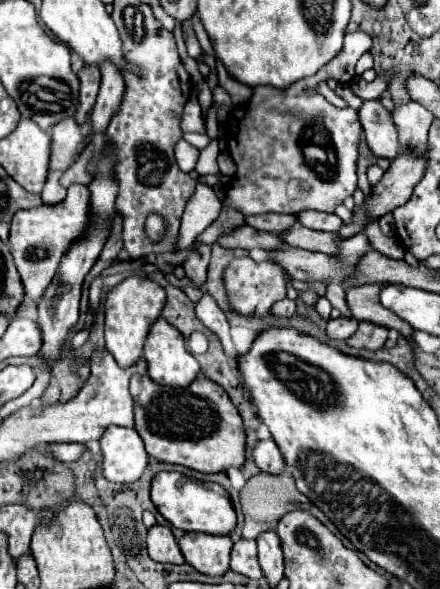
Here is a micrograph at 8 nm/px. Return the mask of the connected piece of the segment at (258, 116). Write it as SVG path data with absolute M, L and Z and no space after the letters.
M361 31L347 33L343 49L315 75L283 91L269 85L255 87L249 105L233 111L225 127L225 137L237 173L231 179L231 187L227 185L225 189L225 199L221 201L225 209L231 207L245 217L265 213L297 215L307 209L333 213L337 205L355 193L359 139L363 131L357 111L339 109L323 99L323 95L305 95L303 89L315 87L331 76L349 83L355 76L357 59L369 49L371 37Z

